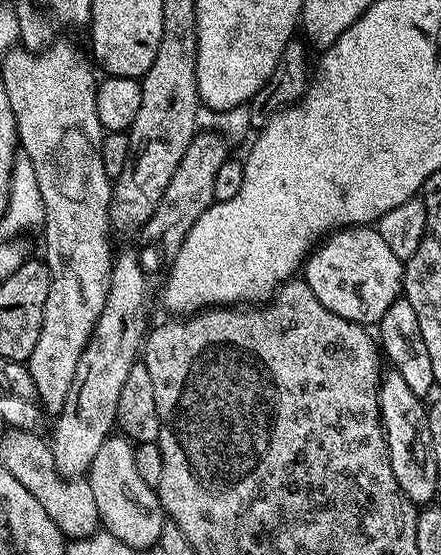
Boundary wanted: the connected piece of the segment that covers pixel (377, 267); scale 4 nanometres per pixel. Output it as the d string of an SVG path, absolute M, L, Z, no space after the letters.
M352 225L335 229L310 250L310 256L304 262L304 280L308 287L312 287L312 295L316 295L316 299L320 299L320 303L324 303L328 311L355 321L358 325L374 327L380 319L384 319L384 311L388 311L388 307L392 307L392 303L396 303L396 299L403 296L403 268L404 263L384 244L384 238L380 236L377 228Z

